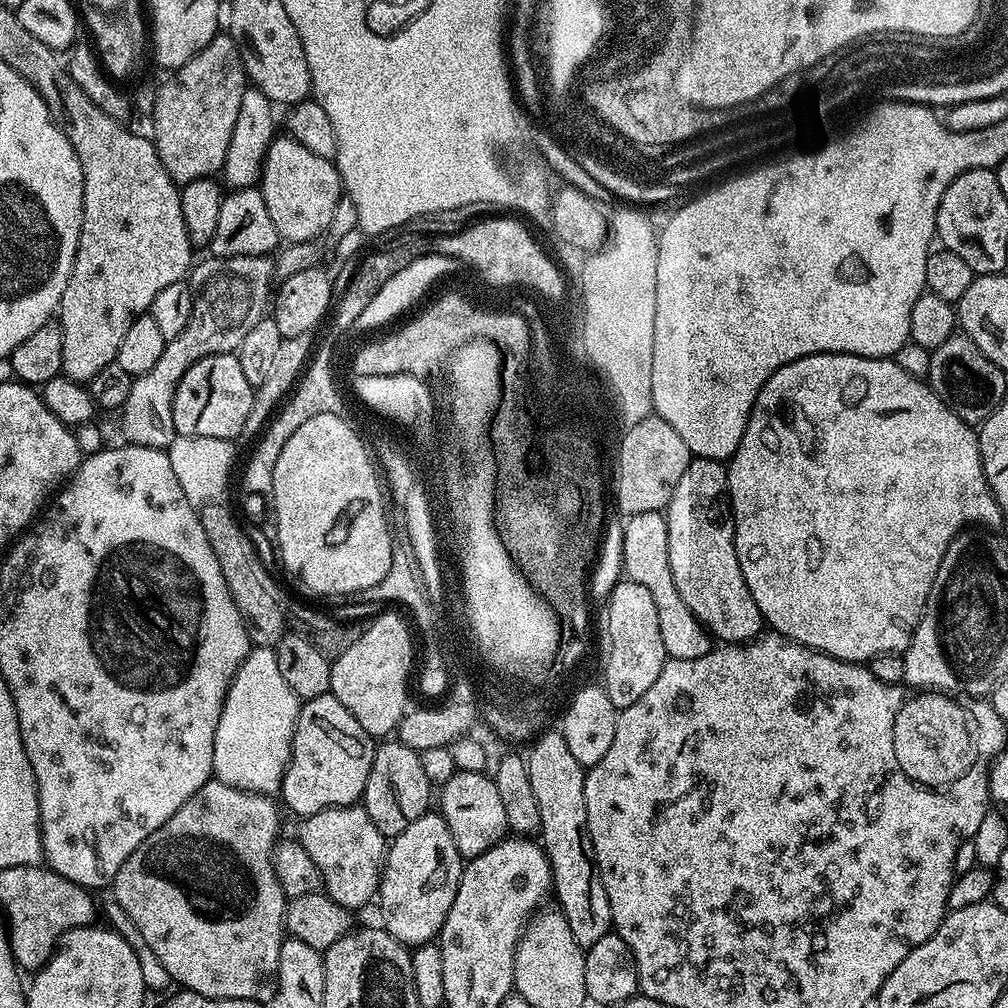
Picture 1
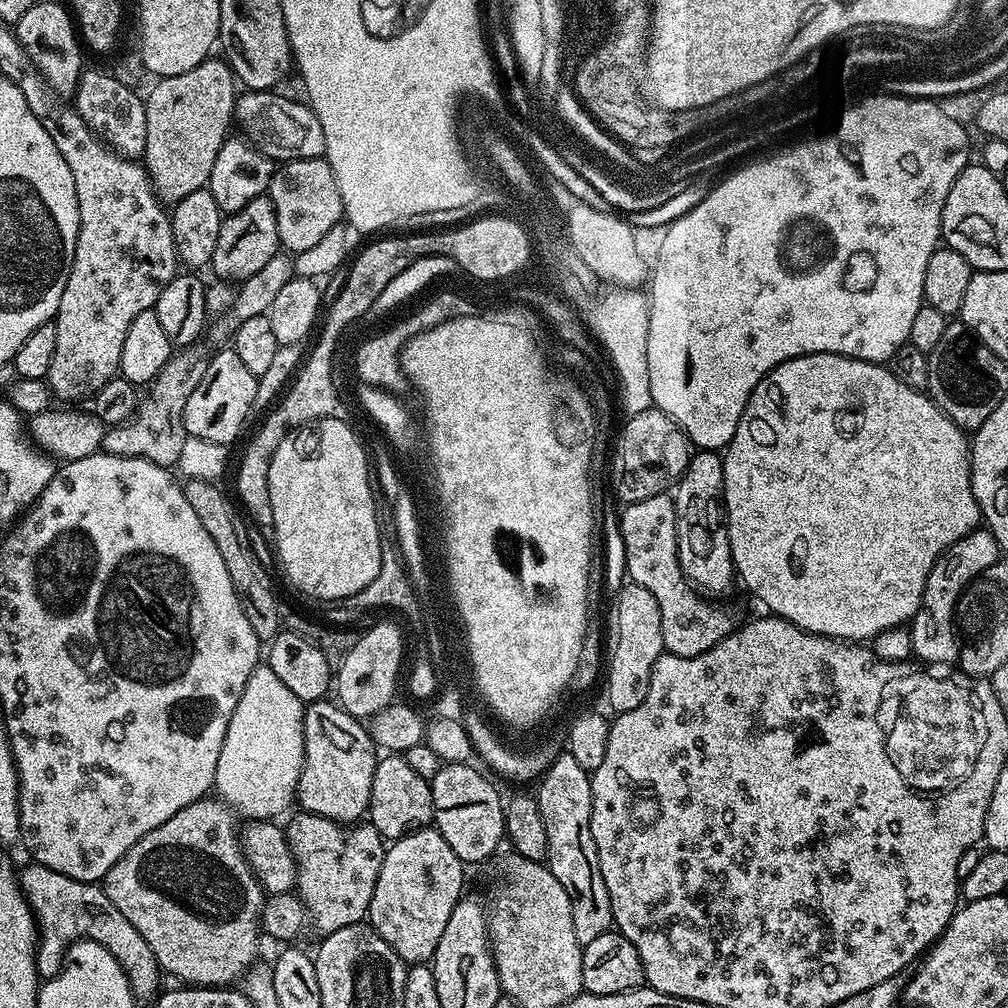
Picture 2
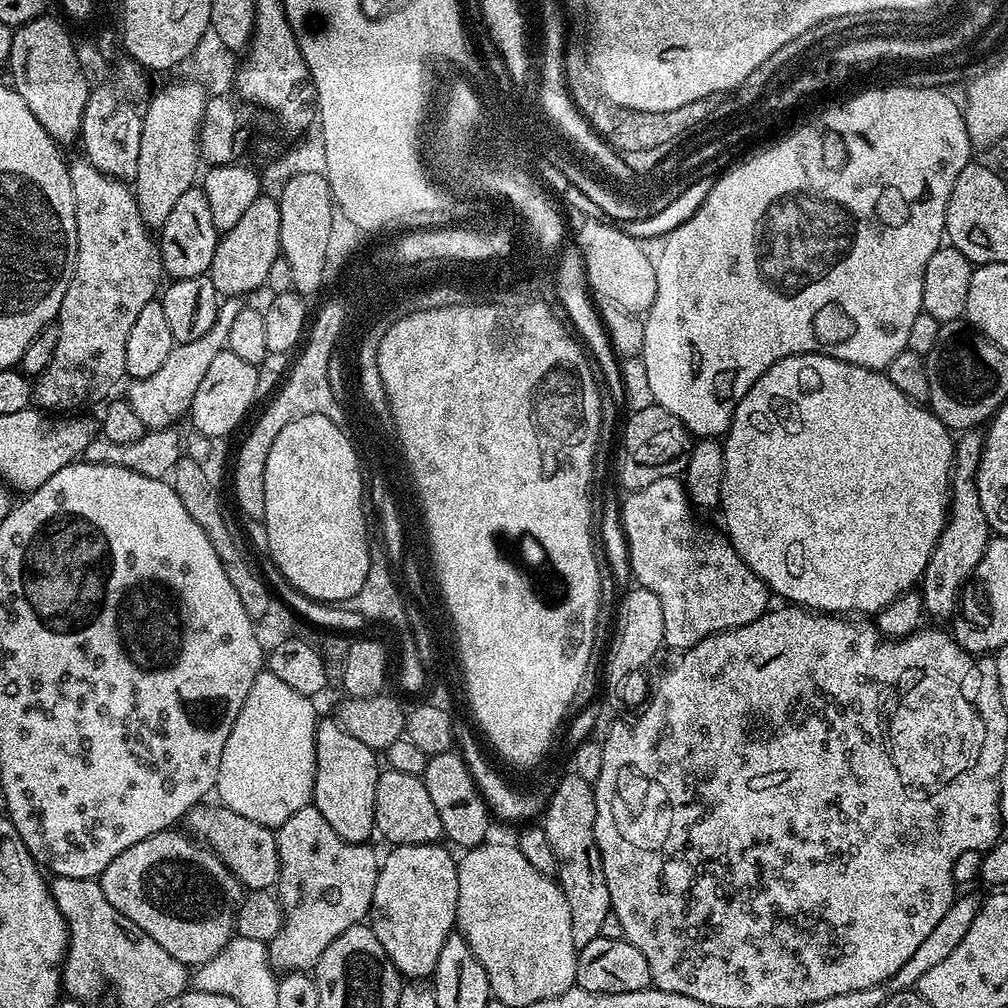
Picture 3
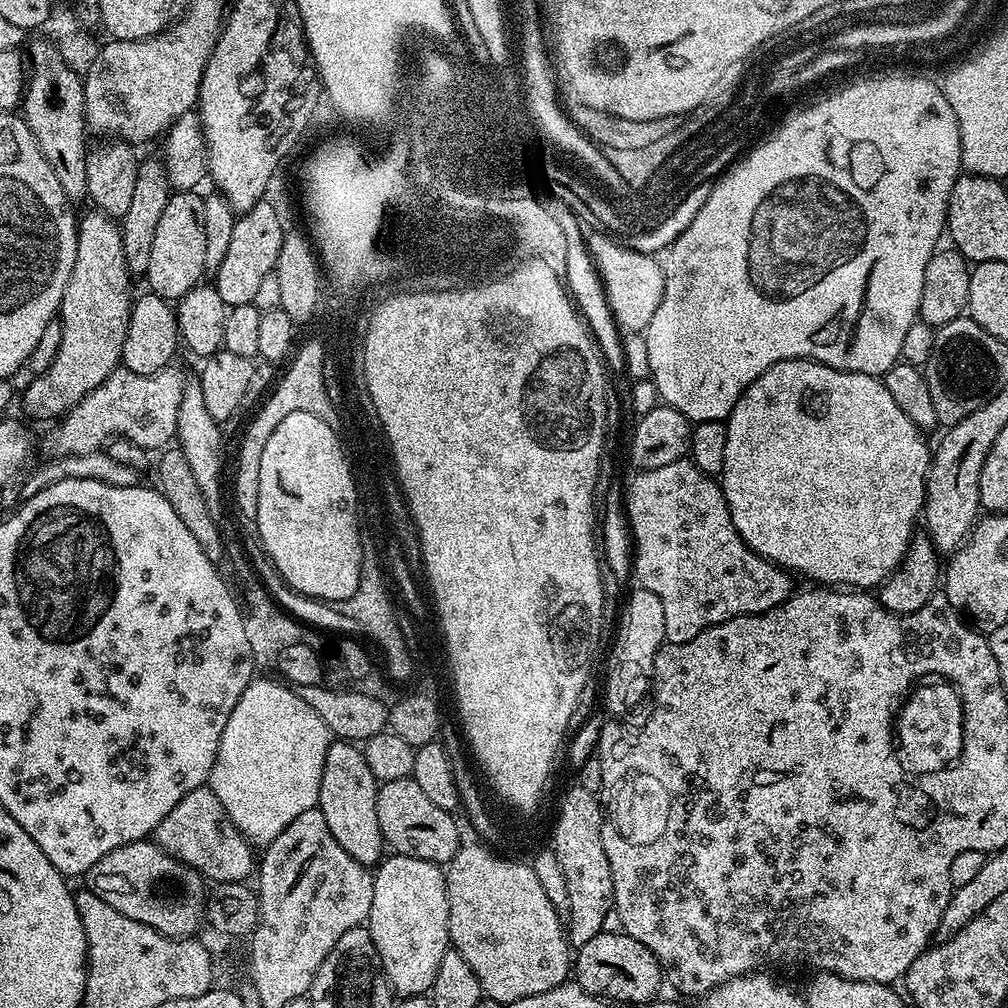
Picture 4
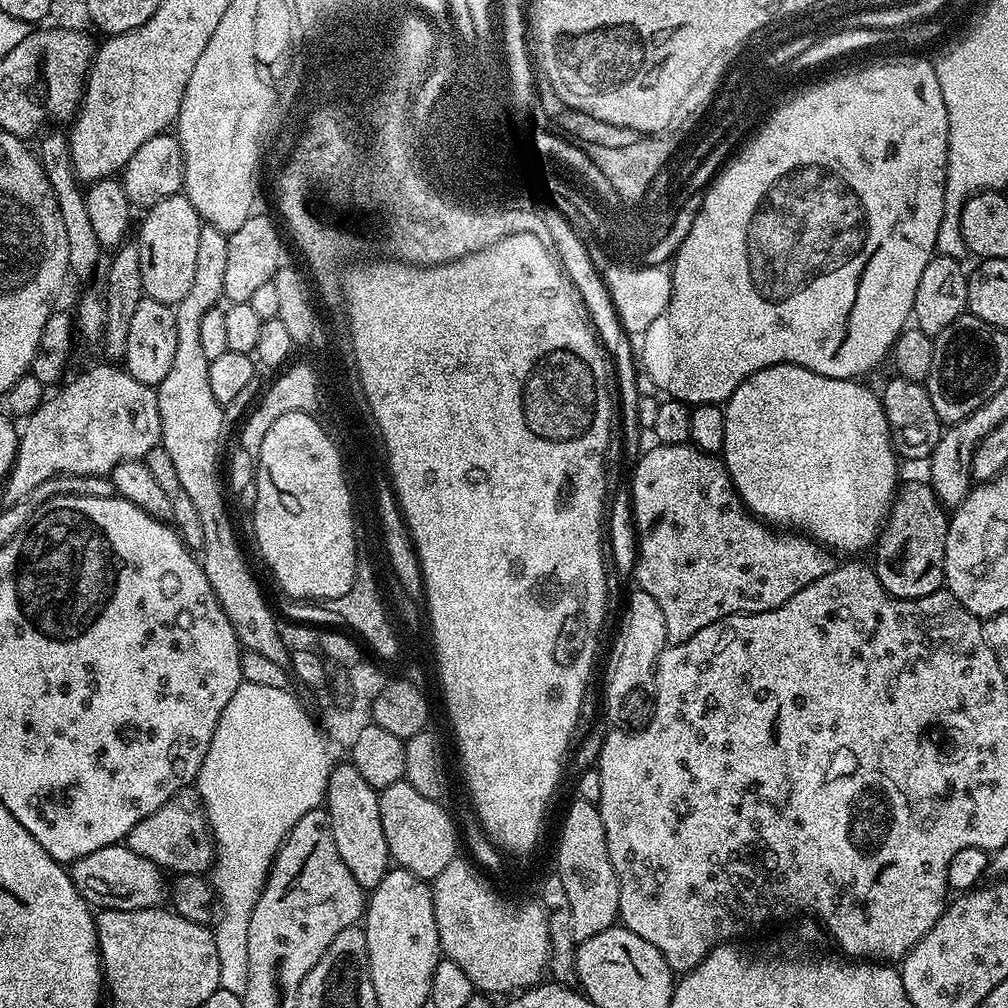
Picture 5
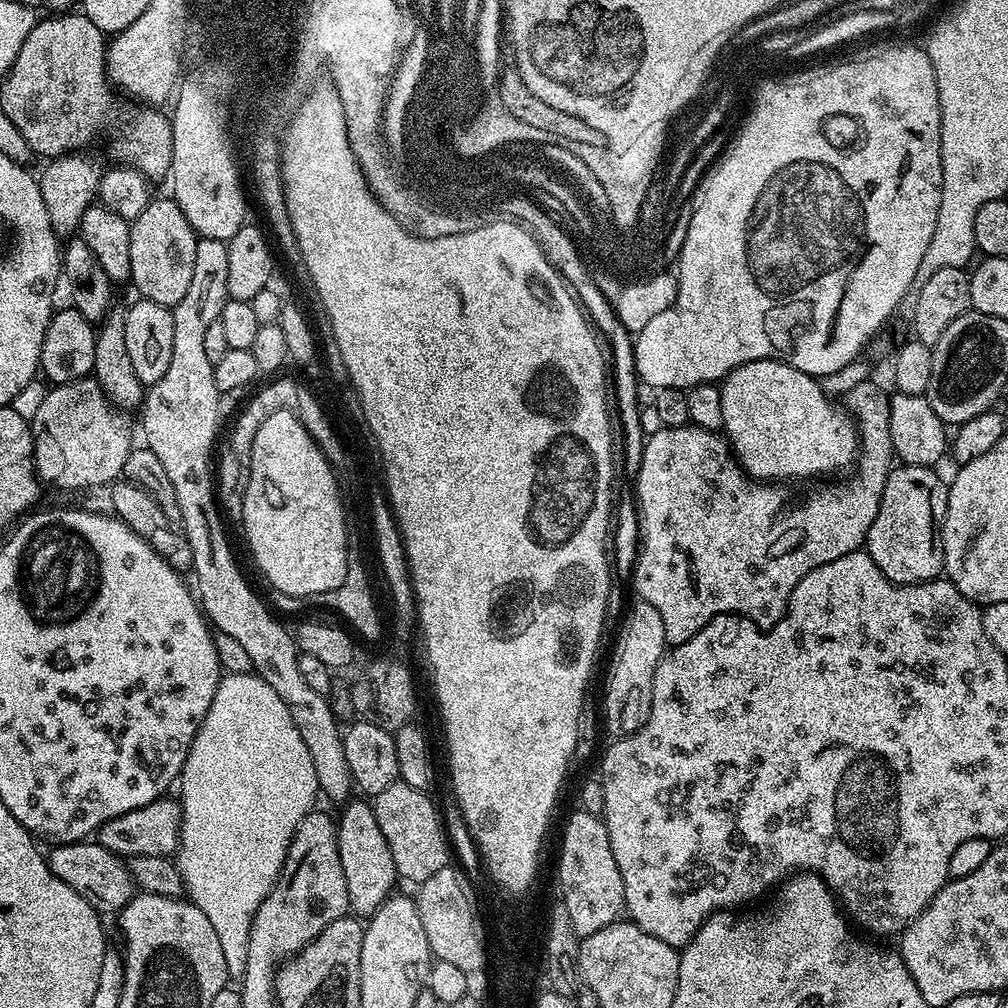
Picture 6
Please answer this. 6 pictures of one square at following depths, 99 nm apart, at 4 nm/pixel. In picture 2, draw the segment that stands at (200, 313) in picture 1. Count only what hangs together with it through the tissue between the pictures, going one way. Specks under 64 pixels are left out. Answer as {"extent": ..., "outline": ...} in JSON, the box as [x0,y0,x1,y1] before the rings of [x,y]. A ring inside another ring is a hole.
{"extent":[103,346,208,469],"outline":[[[184,346],[173,351],[172,357],[162,366],[150,387],[148,397],[141,399],[136,411],[123,424],[113,424],[104,433],[103,451],[122,458],[146,458],[158,466],[171,469],[179,465],[182,454],[182,442],[186,438],[184,431],[184,411],[186,398],[206,370],[208,360],[199,346]]]}

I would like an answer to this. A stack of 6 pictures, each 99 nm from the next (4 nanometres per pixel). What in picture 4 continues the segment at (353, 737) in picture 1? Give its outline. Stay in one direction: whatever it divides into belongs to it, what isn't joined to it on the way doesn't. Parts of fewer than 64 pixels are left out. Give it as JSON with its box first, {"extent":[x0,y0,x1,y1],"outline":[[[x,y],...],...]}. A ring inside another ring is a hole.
{"extent":[318,739,386,866],"outline":[[[333,739],[330,750],[326,750],[326,766],[322,766],[318,807],[322,818],[326,818],[326,826],[330,826],[330,834],[338,838],[338,846],[354,862],[365,866],[379,865],[386,852],[384,835],[378,826],[377,787],[378,781],[370,774],[370,766],[366,766],[363,751],[355,743]]]}

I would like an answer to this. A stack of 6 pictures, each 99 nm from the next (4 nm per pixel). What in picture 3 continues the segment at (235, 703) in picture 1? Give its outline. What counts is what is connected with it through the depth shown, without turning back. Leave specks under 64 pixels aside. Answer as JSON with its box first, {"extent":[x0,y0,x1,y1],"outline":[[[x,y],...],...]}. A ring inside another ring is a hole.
{"extent":[214,670,318,830],"outline":[[[261,670],[254,686],[250,686],[250,694],[246,694],[246,702],[234,722],[234,730],[230,730],[230,738],[226,738],[226,746],[222,750],[214,792],[220,795],[218,800],[223,807],[275,830],[290,818],[290,814],[298,814],[298,810],[312,804],[318,723],[316,708],[312,704],[315,703],[309,697],[298,694],[298,690],[274,678],[272,672]]]}

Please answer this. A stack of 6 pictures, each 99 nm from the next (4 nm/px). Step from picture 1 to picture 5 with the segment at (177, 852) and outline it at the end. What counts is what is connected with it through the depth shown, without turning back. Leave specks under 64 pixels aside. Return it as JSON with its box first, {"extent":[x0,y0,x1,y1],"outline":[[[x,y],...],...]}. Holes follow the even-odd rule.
{"extent":[70,842,166,910],"outline":[[[124,842],[102,846],[102,850],[94,850],[94,854],[78,858],[70,866],[70,875],[89,905],[100,910],[142,910],[163,905],[166,900],[165,873],[150,862],[150,858],[134,854],[134,850],[130,850]]]}

